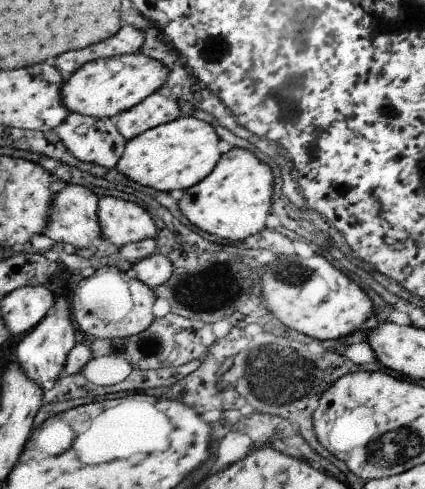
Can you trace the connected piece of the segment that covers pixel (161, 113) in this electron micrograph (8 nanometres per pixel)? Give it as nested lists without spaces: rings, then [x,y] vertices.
[[[154,92],[139,104],[114,117],[118,130],[128,140],[134,139],[147,129],[178,119],[180,110],[174,100]]]

